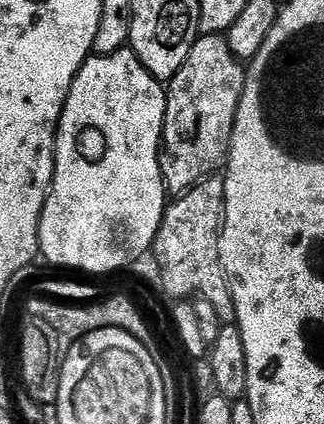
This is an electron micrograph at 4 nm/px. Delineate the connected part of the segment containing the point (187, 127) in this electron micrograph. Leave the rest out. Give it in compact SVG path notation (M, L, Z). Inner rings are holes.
M198 35L197 41L191 46L191 54L187 54L187 62L183 62L183 66L179 66L179 70L167 81L161 175L164 176L166 189L170 193L190 192L200 180L214 175L226 163L229 146L233 142L233 127L237 121L239 102L243 98L246 75L246 65L238 60L224 35Z

